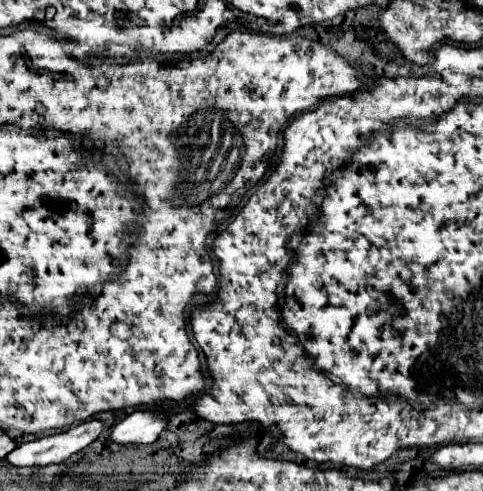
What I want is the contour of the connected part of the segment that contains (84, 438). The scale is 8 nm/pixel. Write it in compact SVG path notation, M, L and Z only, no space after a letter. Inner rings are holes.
M88 420L80 426L70 428L68 432L60 432L48 438L40 438L34 442L20 444L6 458L14 466L48 466L70 458L80 452L88 444L92 444L104 430L100 420Z

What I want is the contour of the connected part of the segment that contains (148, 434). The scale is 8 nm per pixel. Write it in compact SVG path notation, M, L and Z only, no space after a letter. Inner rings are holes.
M154 410L134 412L114 426L110 440L118 444L152 444L160 438L168 424L168 416Z

